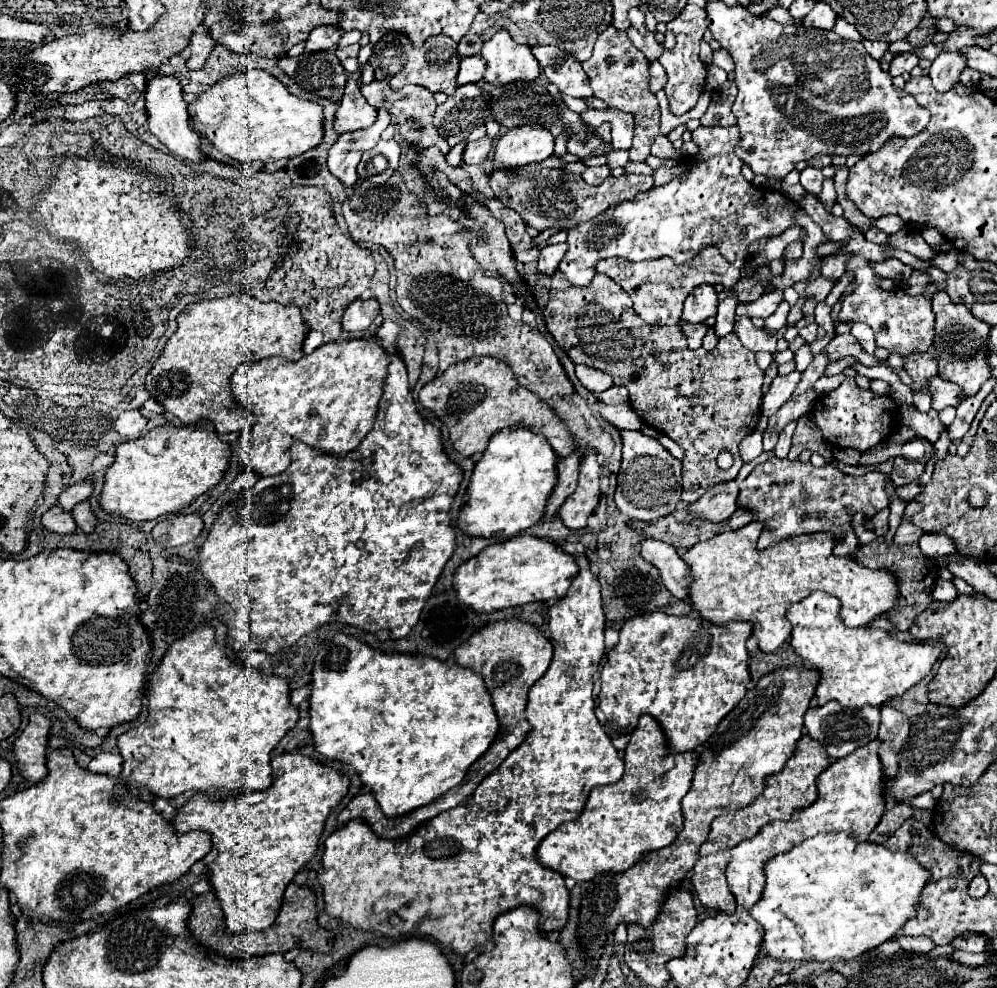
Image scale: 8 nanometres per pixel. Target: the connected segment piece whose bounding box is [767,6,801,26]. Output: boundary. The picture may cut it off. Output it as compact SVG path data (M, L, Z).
M777 6L777 8L769 10L769 12L767 12L767 16L769 16L769 18L773 18L775 22L781 22L781 24L797 24L797 26L801 26L801 20L793 20L793 16L791 16L785 8L781 8L781 6Z

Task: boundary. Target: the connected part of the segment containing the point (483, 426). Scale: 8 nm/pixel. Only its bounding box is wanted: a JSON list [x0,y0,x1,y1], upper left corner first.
[419,356,577,458]

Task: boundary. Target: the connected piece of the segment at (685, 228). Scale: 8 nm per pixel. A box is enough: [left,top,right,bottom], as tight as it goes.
[559,126,801,286]

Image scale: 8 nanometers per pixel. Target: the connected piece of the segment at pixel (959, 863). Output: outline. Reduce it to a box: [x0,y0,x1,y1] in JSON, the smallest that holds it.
[885,820,981,880]

